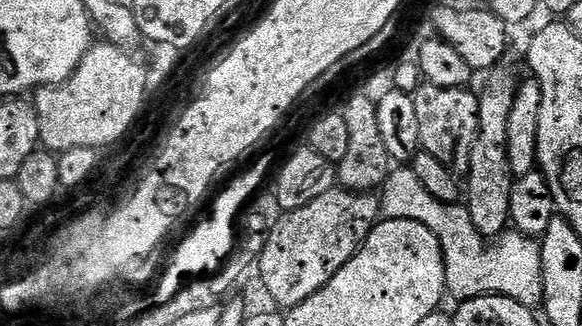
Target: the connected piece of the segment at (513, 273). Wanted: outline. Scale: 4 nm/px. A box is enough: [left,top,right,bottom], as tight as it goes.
[378,166,543,310]

